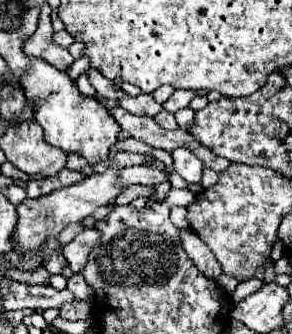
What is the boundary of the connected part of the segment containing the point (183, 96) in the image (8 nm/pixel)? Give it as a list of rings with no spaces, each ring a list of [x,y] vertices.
[[[177,89],[174,94],[164,103],[162,103],[163,109],[175,113],[181,108],[189,106],[190,101],[197,95],[197,91]]]

